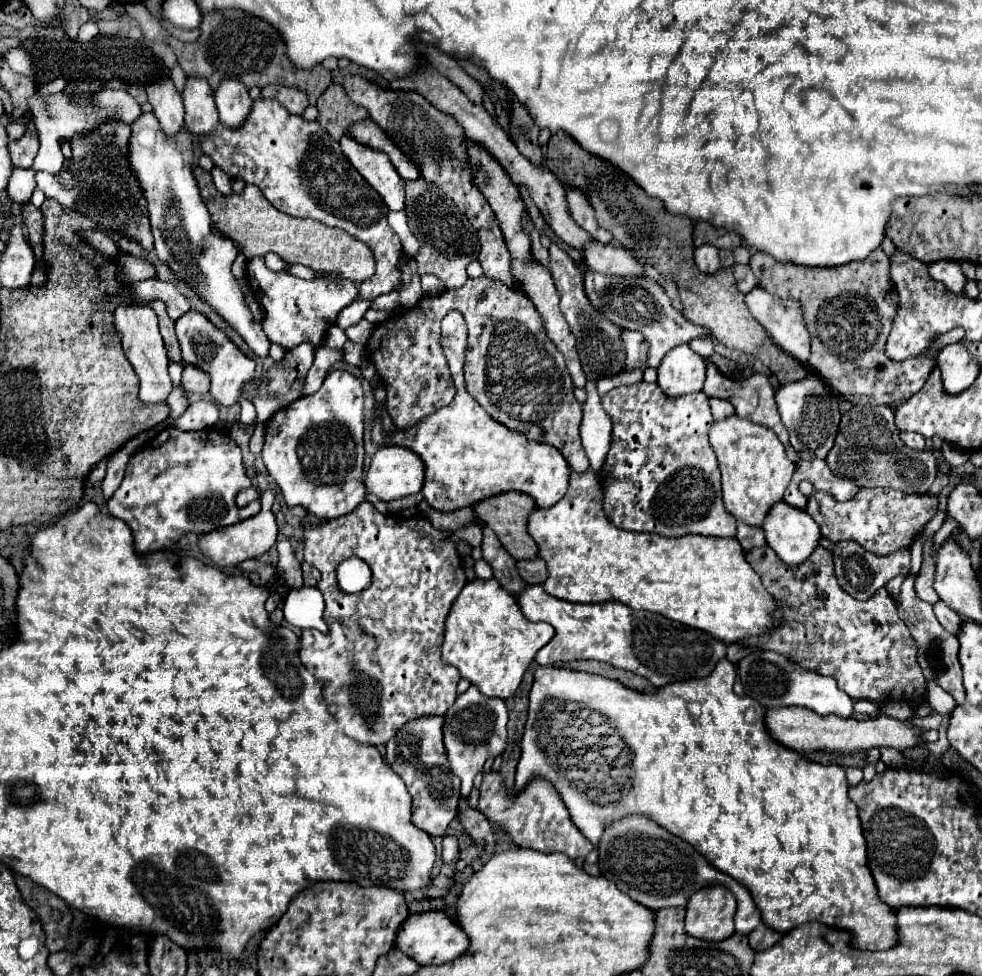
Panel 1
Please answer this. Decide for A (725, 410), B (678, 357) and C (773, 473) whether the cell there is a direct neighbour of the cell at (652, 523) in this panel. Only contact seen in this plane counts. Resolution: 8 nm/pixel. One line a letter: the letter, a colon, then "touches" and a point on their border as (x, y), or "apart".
A: touches (710, 410)
B: touches (675, 396)
C: touches (720, 474)

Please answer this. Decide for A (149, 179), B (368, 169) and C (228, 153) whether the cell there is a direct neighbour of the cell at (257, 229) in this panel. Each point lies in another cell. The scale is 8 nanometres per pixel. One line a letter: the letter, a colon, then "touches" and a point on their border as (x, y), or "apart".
A: touches (210, 213)
B: apart
C: touches (323, 223)

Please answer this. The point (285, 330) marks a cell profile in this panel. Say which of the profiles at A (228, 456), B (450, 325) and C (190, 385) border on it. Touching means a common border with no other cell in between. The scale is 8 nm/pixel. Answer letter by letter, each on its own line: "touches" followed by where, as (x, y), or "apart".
A: apart
B: apart
C: apart

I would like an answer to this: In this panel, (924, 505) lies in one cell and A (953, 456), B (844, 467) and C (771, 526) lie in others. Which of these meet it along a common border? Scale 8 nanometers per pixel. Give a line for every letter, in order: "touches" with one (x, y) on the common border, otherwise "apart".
A: apart
B: touches (895, 489)
C: touches (814, 520)

